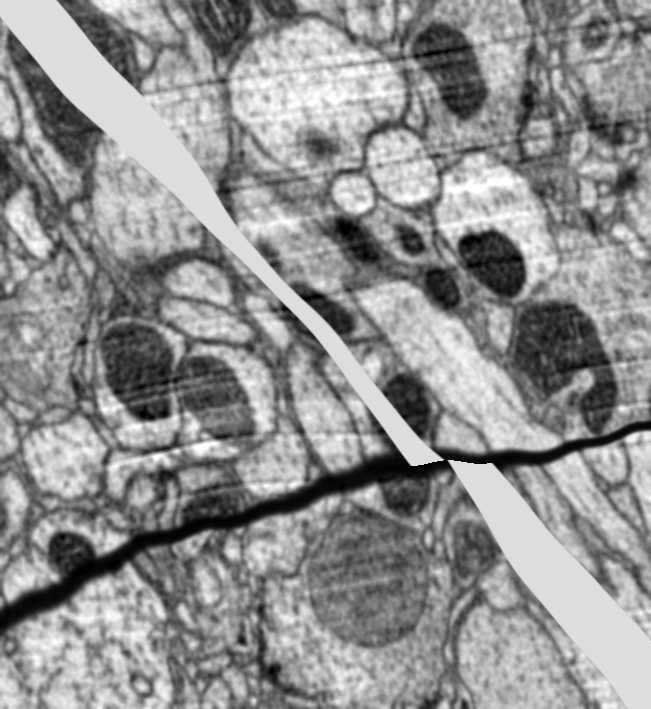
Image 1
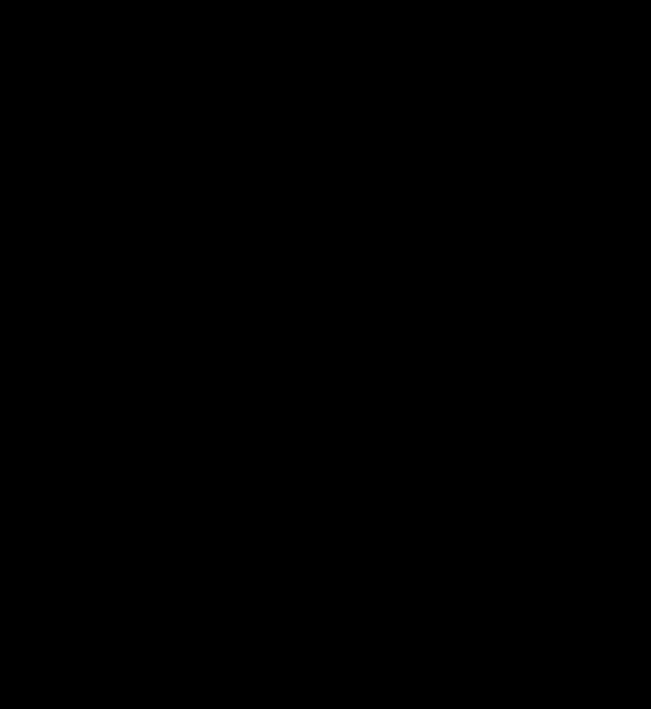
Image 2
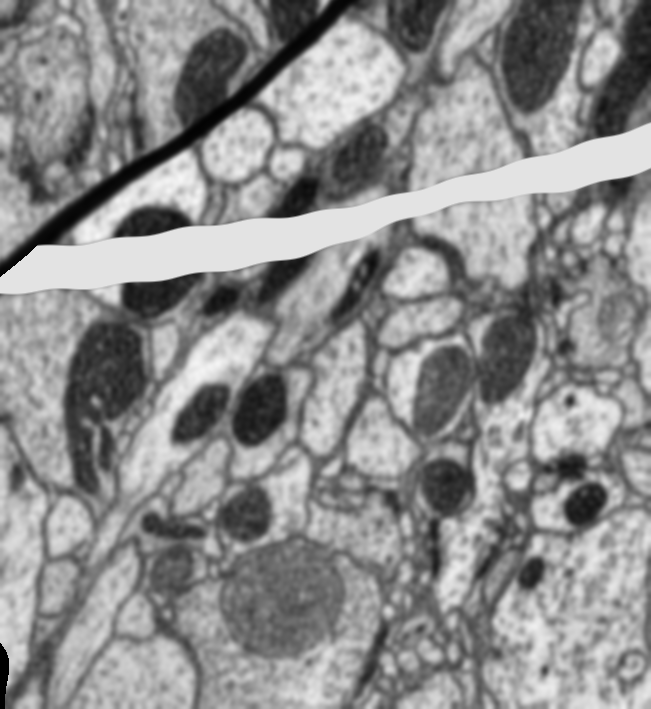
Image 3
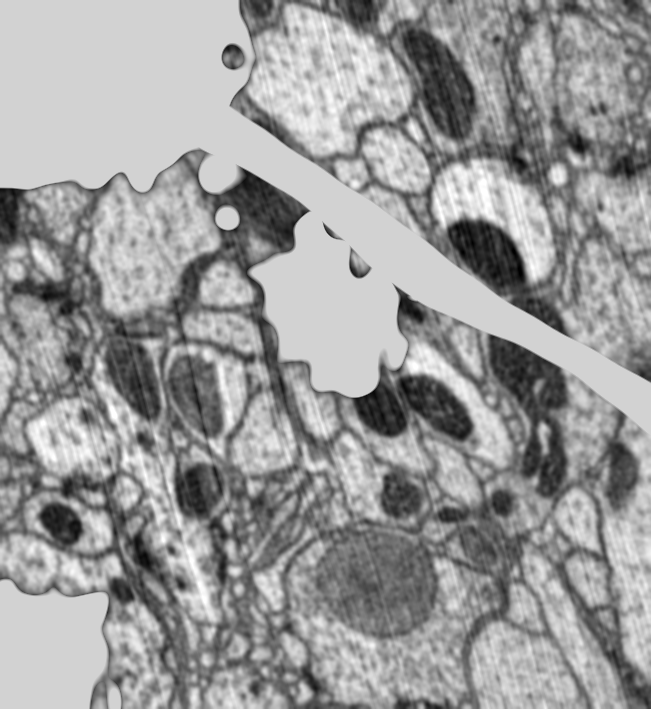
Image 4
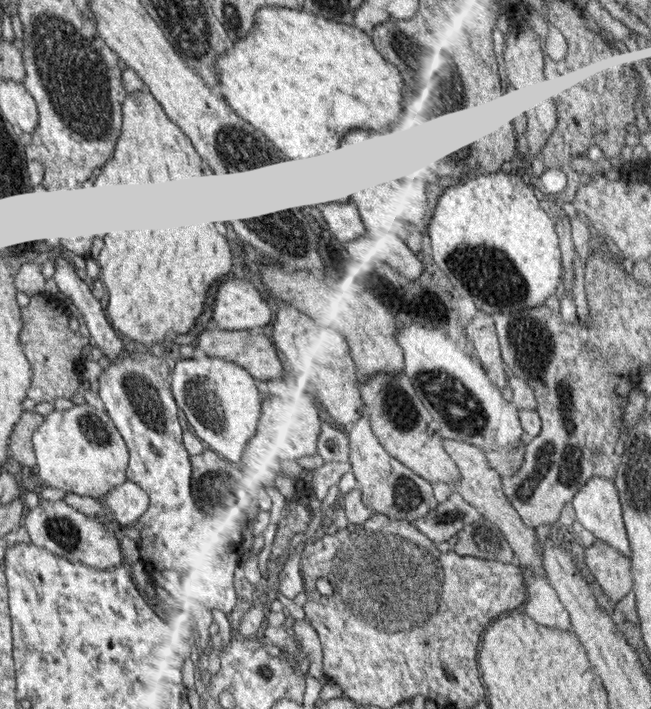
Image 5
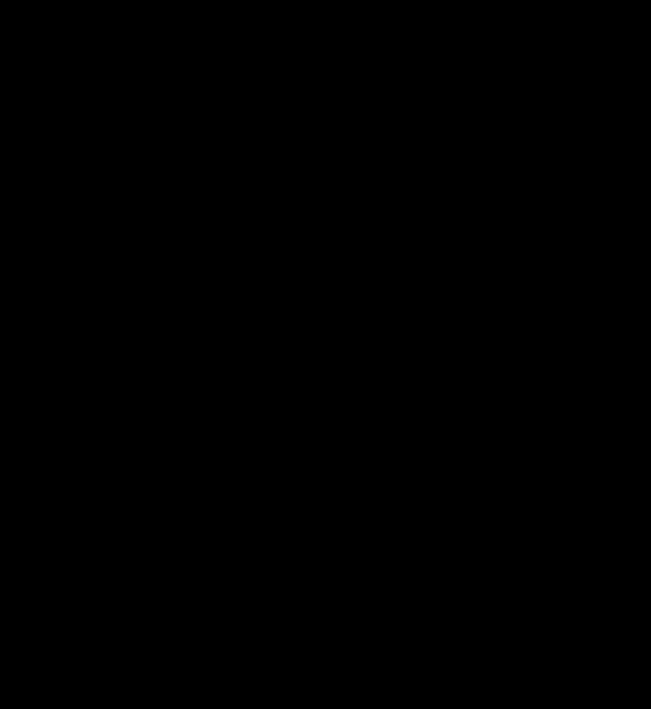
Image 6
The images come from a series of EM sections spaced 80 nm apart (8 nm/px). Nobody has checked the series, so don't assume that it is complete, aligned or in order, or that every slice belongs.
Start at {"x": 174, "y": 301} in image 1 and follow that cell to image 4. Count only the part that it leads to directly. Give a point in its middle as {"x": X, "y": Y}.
{"x": 228, "y": 329}

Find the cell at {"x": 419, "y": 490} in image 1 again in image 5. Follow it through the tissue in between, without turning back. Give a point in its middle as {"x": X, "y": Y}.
{"x": 389, "y": 489}

